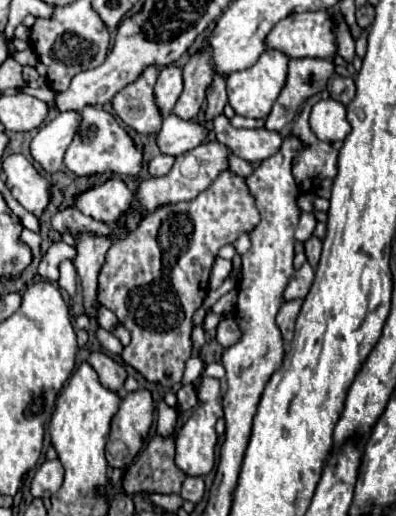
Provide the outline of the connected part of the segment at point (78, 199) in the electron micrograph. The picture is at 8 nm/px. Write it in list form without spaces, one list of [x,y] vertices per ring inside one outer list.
[[[111,177],[105,183],[75,195],[75,207],[97,221],[113,223],[131,207],[133,199],[127,185],[119,177]]]

